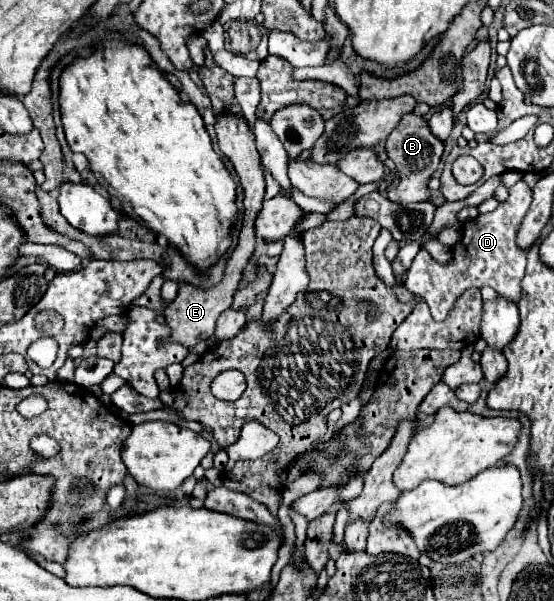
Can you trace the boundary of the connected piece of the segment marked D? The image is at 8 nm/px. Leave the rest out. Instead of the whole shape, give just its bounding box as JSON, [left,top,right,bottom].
[406,179,532,321]

